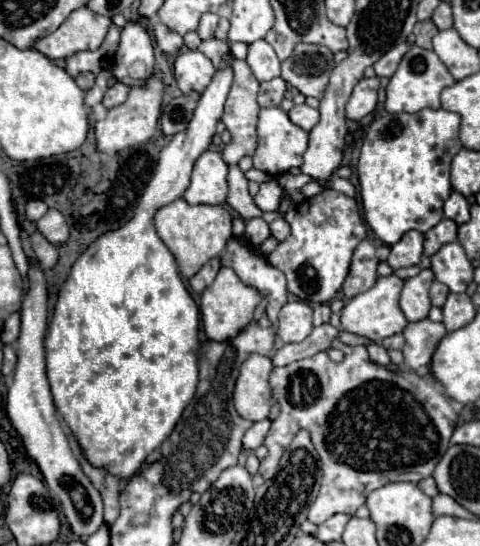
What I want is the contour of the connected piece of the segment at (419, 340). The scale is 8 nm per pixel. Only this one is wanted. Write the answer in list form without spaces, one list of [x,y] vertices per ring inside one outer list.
[[[422,319],[416,323],[408,323],[402,331],[406,345],[402,349],[404,353],[404,365],[412,371],[416,371],[420,377],[428,375],[428,363],[430,357],[438,345],[438,341],[446,335],[444,323],[434,323],[430,319]]]

